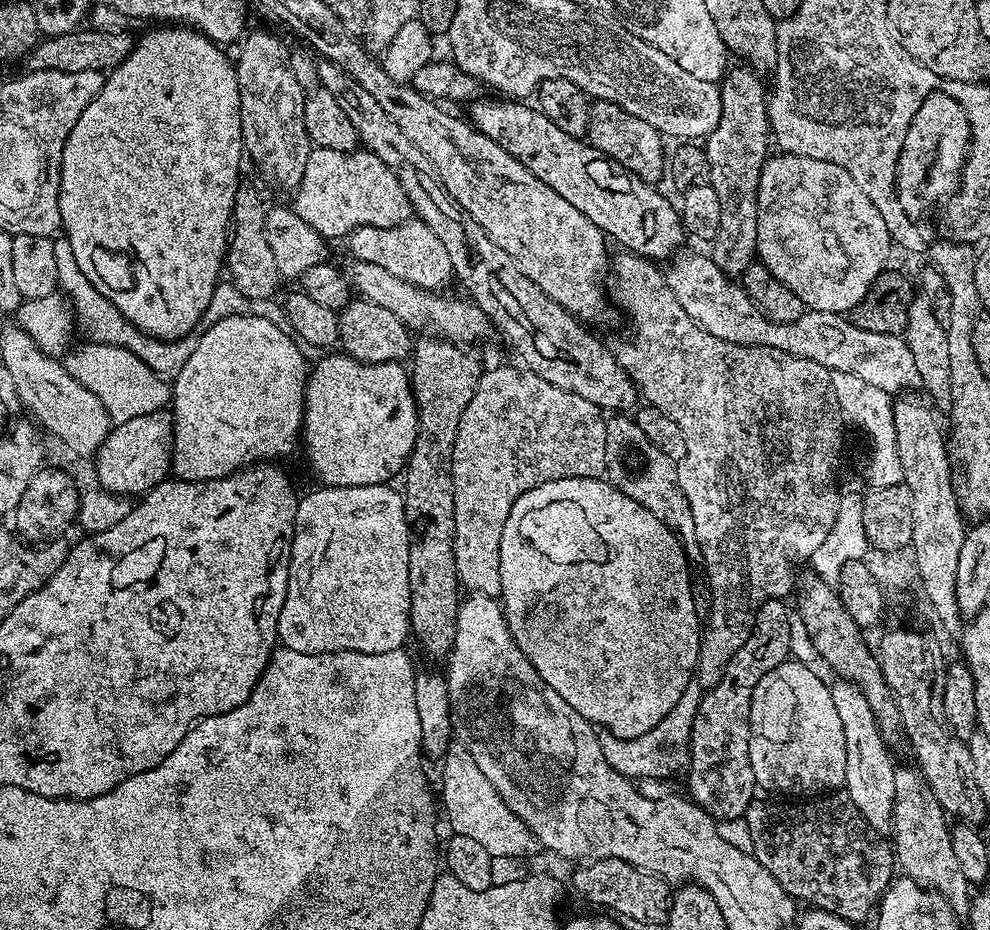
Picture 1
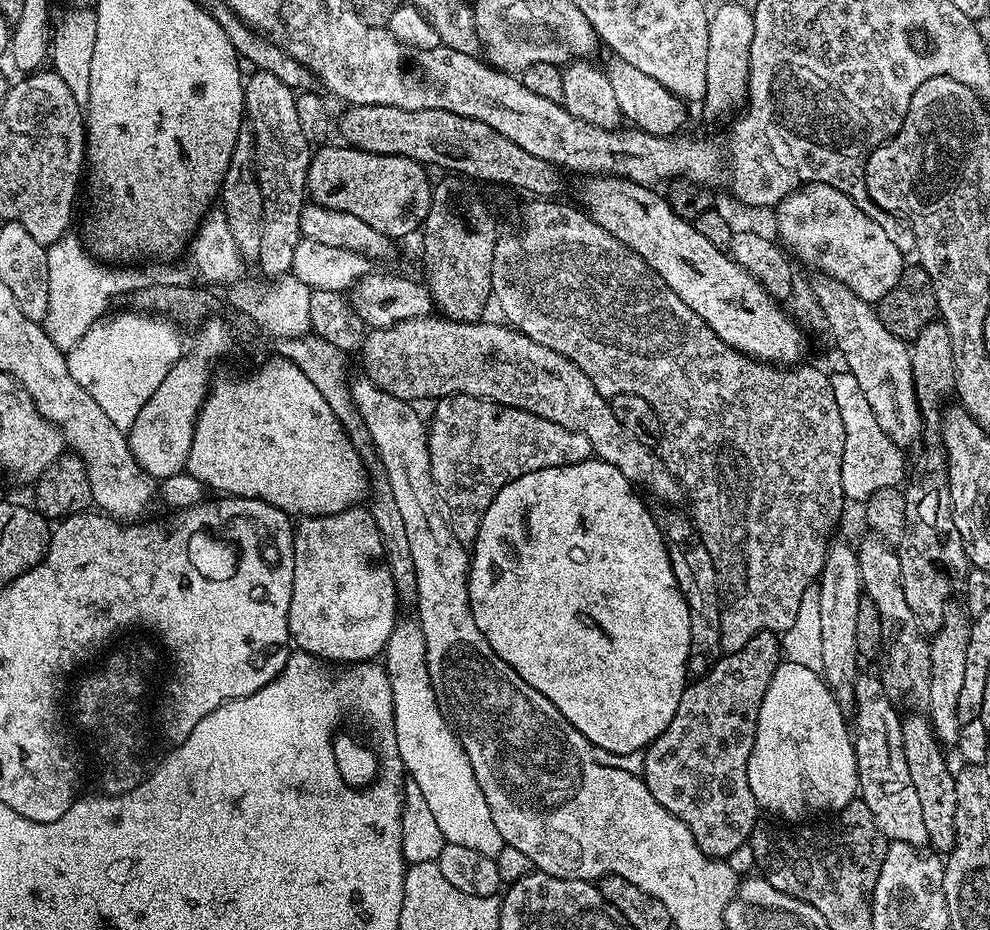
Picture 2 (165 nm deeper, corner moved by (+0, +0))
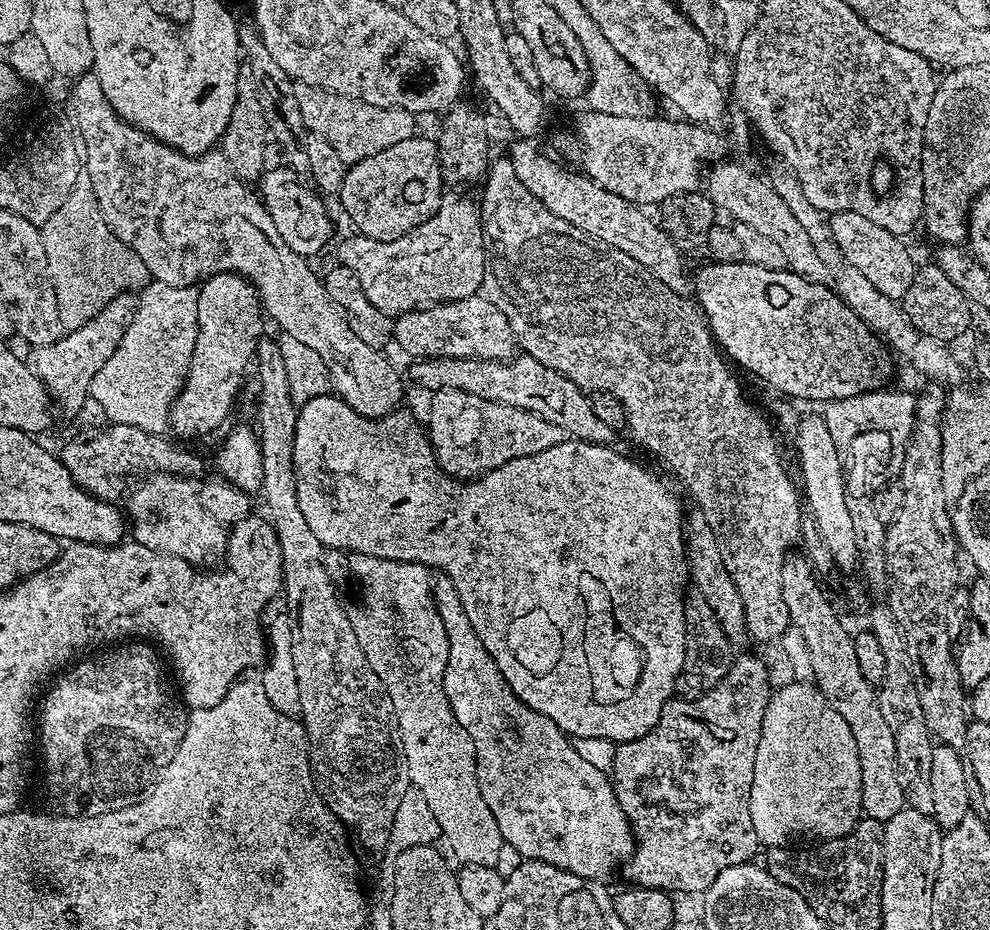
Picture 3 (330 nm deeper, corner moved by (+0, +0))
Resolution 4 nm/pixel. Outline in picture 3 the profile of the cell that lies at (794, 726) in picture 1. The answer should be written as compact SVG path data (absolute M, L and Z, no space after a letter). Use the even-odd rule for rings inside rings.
M791 682L792 684L784 684L773 691L772 696L768 700L766 706L766 718L762 718L762 734L758 738L758 754L754 758L754 782L750 786L750 822L754 822L754 834L758 834L761 845L768 848L778 848L789 843L791 836L816 836L820 840L833 840L839 836L845 836L850 829L857 824L862 818L862 766L858 766L858 746L854 746L854 734L850 734L850 726L846 722L846 718L842 718L842 714L838 714L838 710L834 710L834 706L830 706L830 702L826 702L826 698L816 689L815 683L812 682Z

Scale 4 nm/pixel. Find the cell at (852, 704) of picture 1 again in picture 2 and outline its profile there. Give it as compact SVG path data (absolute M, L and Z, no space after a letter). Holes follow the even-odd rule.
M836 539L829 543L828 553L824 558L824 568L818 577L818 591L819 605L822 609L822 666L824 667L822 675L839 704L848 706L852 704L854 698L854 686L858 675L856 663L861 659L858 654L858 637L854 635L854 625L858 622L858 606L862 599L862 589L860 587L860 567L856 557L856 548L853 545L843 544L842 541Z

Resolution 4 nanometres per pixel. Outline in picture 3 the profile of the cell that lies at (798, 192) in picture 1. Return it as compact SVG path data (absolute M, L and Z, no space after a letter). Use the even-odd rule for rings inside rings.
M833 212L828 220L828 229L845 264L853 268L882 294L891 300L903 301L906 290L910 290L910 282L914 278L918 264L912 261L910 253L904 249L905 241L899 236L890 234L890 230L882 230L882 226L874 226L874 222L866 222L862 214L853 212Z

